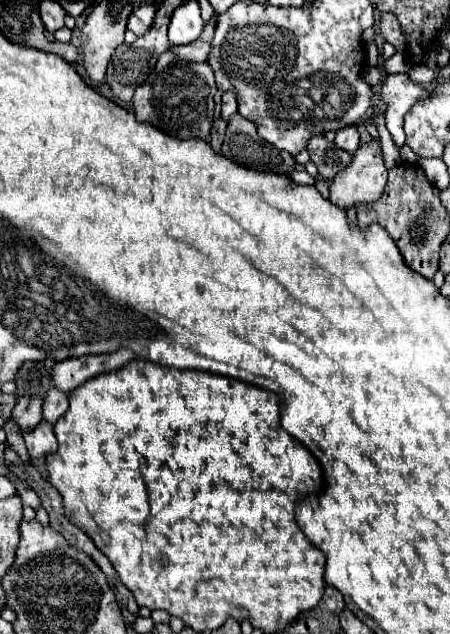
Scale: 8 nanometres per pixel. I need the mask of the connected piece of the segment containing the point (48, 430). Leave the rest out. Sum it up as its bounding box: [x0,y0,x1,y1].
[24,420,58,460]

